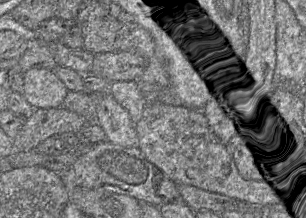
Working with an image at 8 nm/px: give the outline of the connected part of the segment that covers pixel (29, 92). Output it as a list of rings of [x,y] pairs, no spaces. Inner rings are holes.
[[[52,64],[32,67],[24,73],[23,94],[35,108],[61,106],[68,92]]]

